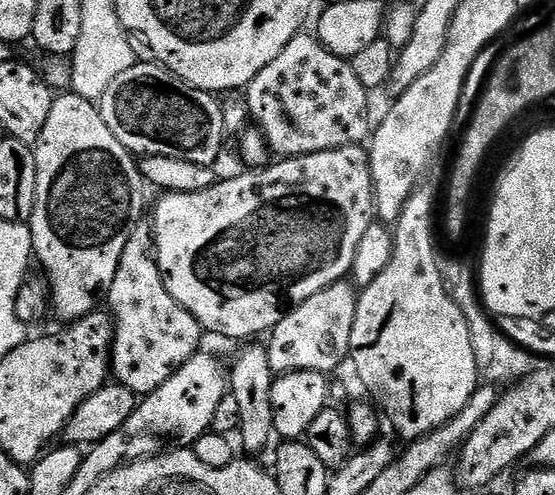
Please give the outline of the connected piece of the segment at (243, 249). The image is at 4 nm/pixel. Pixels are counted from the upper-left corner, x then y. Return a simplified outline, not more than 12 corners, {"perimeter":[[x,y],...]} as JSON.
{"perimeter":[[370,154],[153,202],[168,295],[245,342],[349,274]]}

